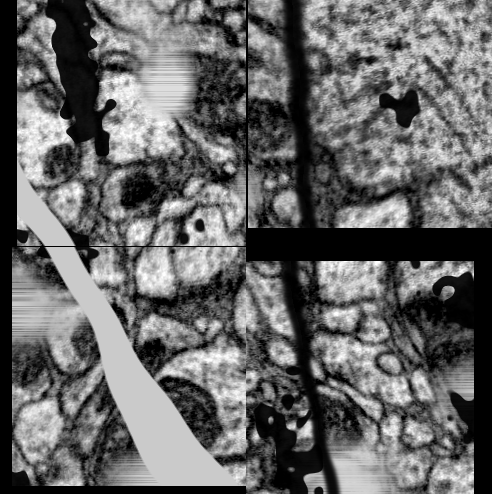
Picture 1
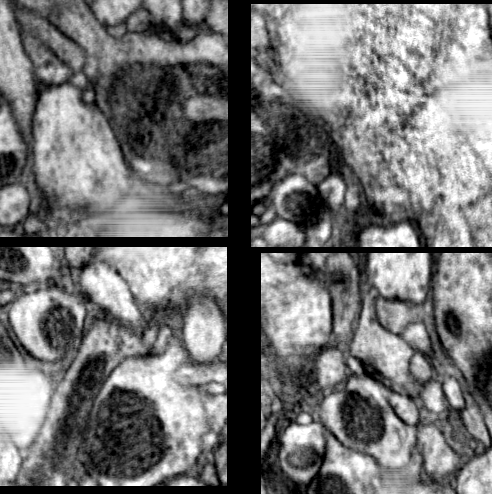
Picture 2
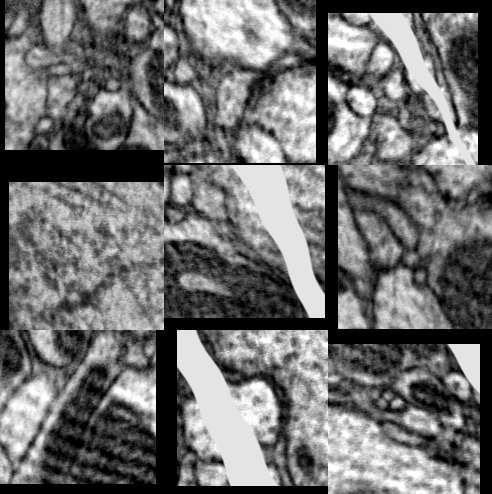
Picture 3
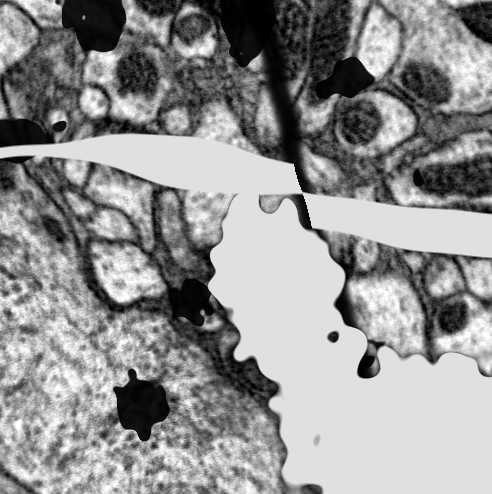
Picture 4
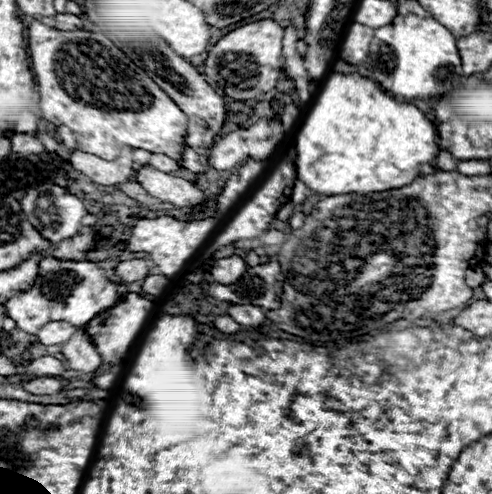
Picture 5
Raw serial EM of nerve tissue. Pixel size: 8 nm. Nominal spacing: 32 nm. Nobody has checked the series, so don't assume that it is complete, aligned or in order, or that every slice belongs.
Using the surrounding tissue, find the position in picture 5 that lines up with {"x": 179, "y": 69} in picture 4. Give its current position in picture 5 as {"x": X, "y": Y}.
{"x": 81, "y": 245}

